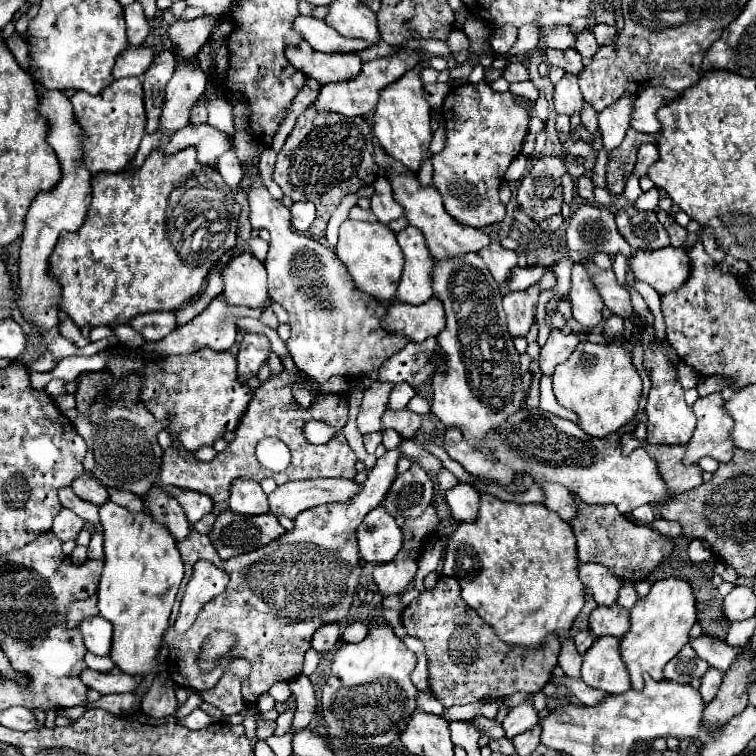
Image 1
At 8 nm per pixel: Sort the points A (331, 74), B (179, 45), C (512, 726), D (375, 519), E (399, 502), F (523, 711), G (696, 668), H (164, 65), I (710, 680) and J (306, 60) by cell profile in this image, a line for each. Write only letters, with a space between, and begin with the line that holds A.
A J
B
C F
D
E
G
H
I

